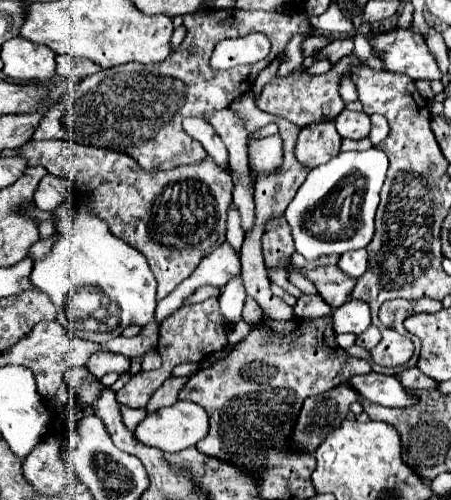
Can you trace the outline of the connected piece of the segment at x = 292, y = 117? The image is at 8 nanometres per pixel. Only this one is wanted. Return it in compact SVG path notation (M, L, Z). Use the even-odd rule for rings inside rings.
M346 55L336 65L332 65L332 69L328 73L322 73L322 75L310 75L310 73L306 73L306 69L298 69L292 75L288 75L286 79L272 79L262 89L262 95L258 97L256 105L262 111L284 117L300 127L306 127L306 125L316 123L316 121L336 119L340 115L340 111L344 109L344 103L342 103L340 93L338 93L340 81L344 77L352 75L352 67L360 67L360 65L362 63L354 55Z

